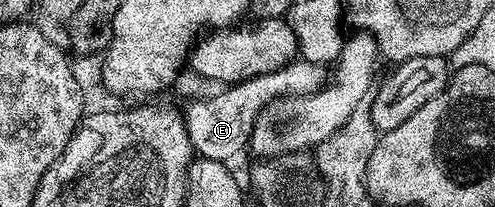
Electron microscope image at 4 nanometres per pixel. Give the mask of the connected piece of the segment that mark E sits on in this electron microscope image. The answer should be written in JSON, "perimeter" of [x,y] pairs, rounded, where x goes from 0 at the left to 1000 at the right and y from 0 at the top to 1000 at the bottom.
{"perimeter":[[[596,285],[556,353],[535,353],[523,372],[505,372],[477,411],[451,425],[448,449],[424,469],[418,488],[392,488],[370,541],[382,681],[394,734],[430,778],[467,783],[489,720],[503,696],[503,671],[519,565],[541,498],[564,469],[622,459],[651,425],[663,386],[659,314],[640,314],[612,285]]]}

